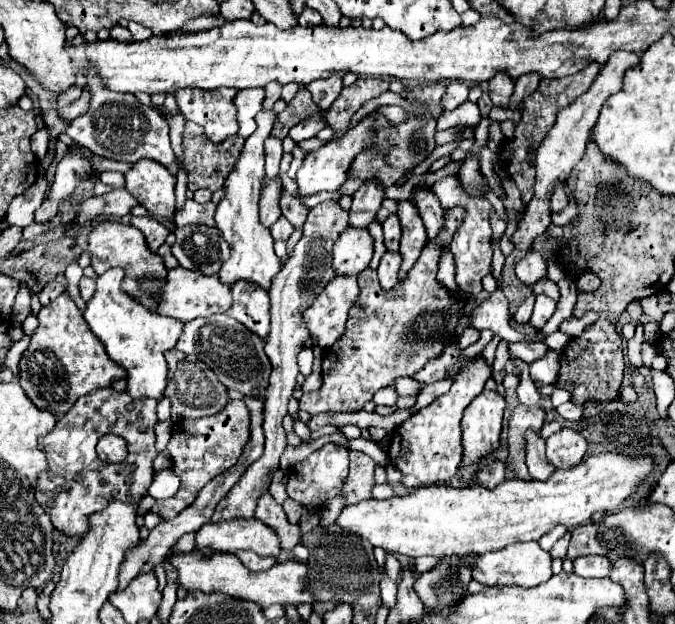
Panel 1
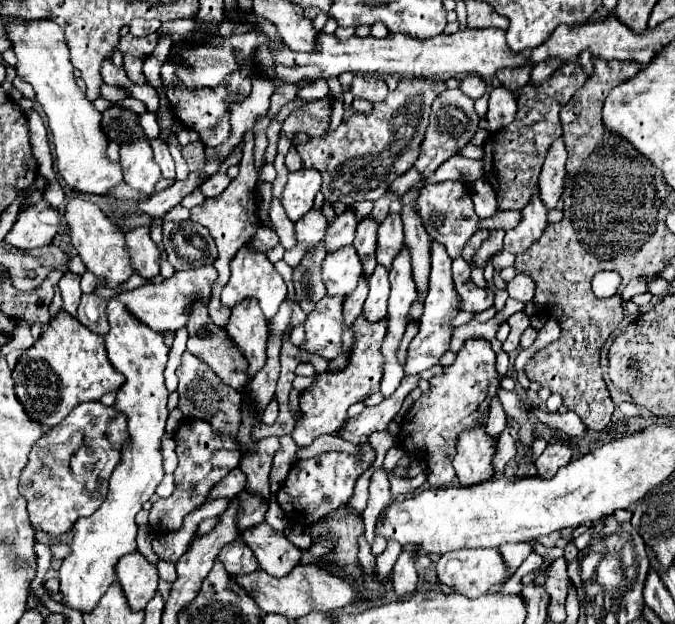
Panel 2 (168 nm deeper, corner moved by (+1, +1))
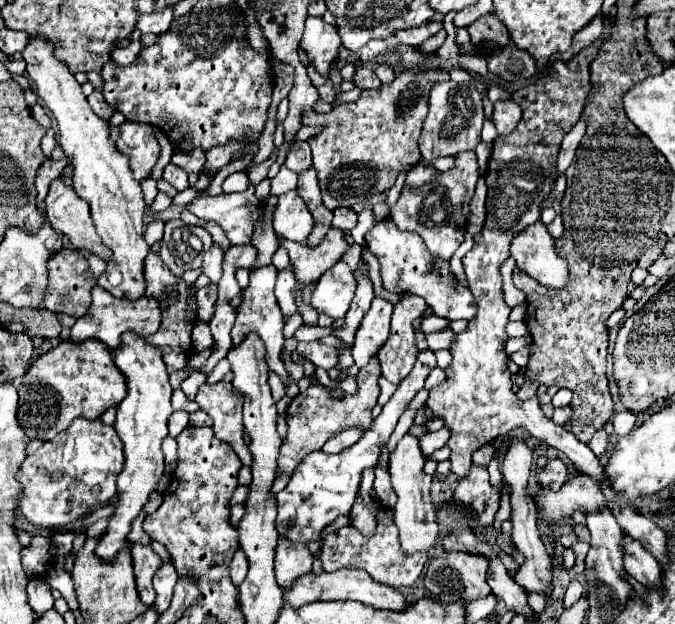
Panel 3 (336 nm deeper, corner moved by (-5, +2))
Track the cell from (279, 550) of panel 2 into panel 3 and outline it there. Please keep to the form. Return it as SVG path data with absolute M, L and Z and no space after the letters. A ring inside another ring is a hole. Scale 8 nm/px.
M279 538L275 550L275 576L283 588L289 586L297 576L309 572L311 564L313 564L313 554L307 550L305 544Z

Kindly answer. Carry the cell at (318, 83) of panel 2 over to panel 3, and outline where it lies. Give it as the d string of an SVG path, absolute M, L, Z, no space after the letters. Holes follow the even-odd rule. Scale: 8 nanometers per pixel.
M307 18L301 48L307 52L311 66L319 74L329 76L329 66L339 54L341 38L337 34L337 28L325 24L323 18Z

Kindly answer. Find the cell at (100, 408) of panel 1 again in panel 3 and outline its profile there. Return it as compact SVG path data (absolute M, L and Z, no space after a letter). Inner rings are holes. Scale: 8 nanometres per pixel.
M101 418L73 420L65 432L43 442L43 446L21 464L17 472L17 480L23 486L21 514L43 530L69 528L67 524L81 520L97 504L107 504L115 496L115 480L123 470L123 462L123 442L113 426L105 424Z

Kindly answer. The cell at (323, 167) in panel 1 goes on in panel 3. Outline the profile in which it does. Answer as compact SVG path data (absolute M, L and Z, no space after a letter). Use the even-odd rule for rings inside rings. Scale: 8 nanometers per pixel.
M289 190L279 196L273 214L273 228L279 238L305 242L313 230L313 224L313 216L297 190Z

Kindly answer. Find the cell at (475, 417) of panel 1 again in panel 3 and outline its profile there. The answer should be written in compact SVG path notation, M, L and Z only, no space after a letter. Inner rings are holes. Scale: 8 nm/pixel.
M471 464L469 476L459 480L453 498L457 502L465 502L473 506L473 510L477 512L477 526L493 524L495 512L499 510L499 502L501 502L499 490L489 482L487 466L477 466L477 464Z

